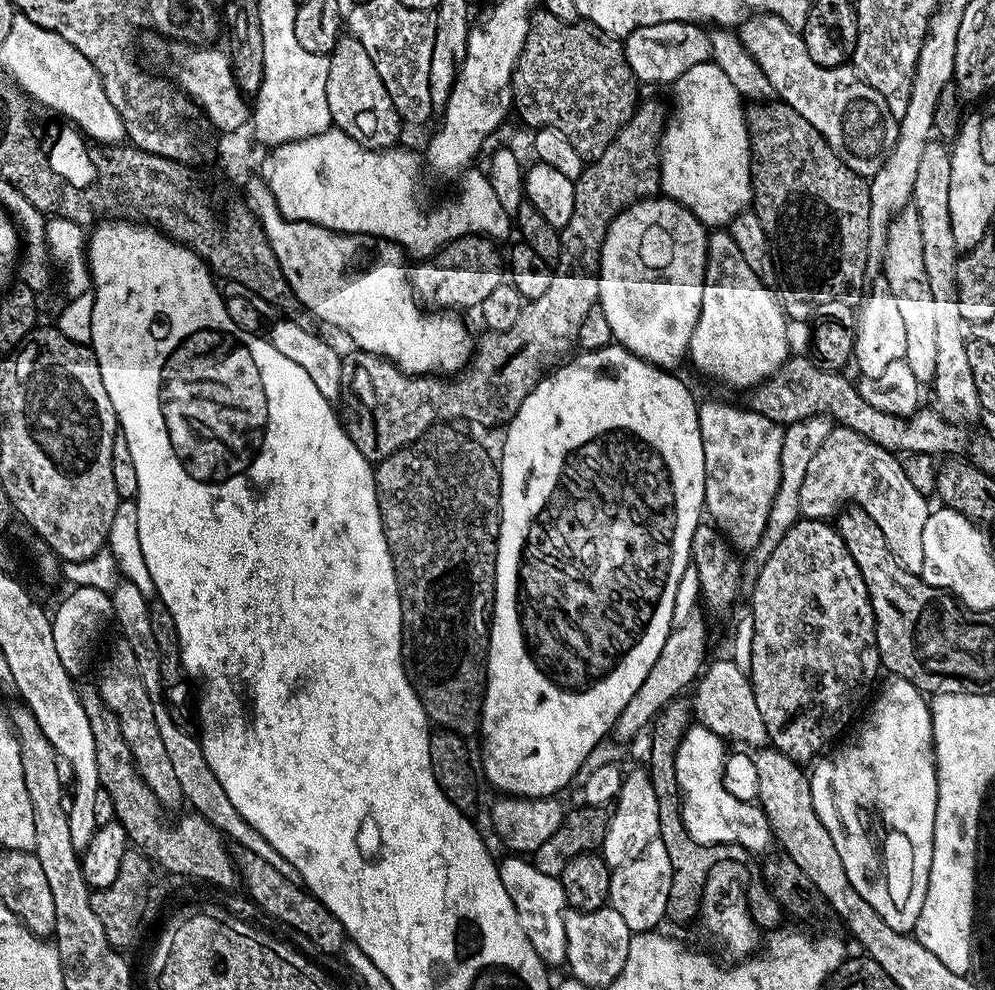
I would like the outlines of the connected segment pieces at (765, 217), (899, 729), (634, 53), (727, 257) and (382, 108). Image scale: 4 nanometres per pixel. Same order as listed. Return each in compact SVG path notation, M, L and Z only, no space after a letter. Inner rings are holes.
M756 102L747 109L746 119L748 122L748 144L752 147L752 202L756 217L762 222L762 230L766 230L768 241L772 243L774 253L774 263L778 269L782 280L785 280L796 292L801 292L806 299L812 300L813 305L825 304L826 302L846 302L856 306L861 303L862 297L866 292L866 262L867 262L867 239L870 238L870 188L869 181L863 176L859 176L822 138L798 110L794 110L783 102Z
M899 678L889 679L889 684L875 693L871 701L872 709L864 716L864 721L860 724L860 729L856 732L856 737L849 744L841 746L837 752L829 751L823 758L817 759L810 768L810 779L812 784L812 794L814 810L820 816L830 832L836 839L839 857L842 858L842 865L846 868L846 875L854 889L881 915L883 922L890 926L891 930L903 933L911 933L918 922L918 916L922 911L923 903L926 899L927 883L930 879L930 866L932 865L932 855L934 854L934 822L936 821L936 803L938 802L938 786L936 785L936 762L932 754L932 710L925 693L919 688L915 688L910 682ZM828 788L832 791L832 809L828 812Z
M686 20L674 22L658 22L654 26L642 26L634 30L629 36L623 37L626 62L630 66L632 75L641 85L665 84L671 86L676 79L690 66L709 63L712 54L712 42L709 33L703 32L701 25Z
M716 230L708 238L708 265L702 286L702 306L694 334L690 340L690 360L708 376L713 376L728 388L755 389L771 380L772 376L789 358L788 320L784 308L776 301L773 289L760 281L760 276L746 266L734 238L726 230Z
M351 34L341 35L334 50L327 55L329 60L329 74L326 81L326 99L332 115L332 124L342 129L354 142L358 142L364 148L374 148L377 150L387 150L397 143L402 129L402 121L382 78L378 78L378 70L374 70L374 61L370 59L370 54L366 54L366 49L362 47L362 42L354 38Z

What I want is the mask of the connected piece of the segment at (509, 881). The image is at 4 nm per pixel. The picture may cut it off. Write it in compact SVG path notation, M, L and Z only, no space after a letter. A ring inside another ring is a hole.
M508 854L505 857L504 861L502 859L499 861L498 867L502 886L506 886L506 894L510 894L510 902L514 902L514 910L518 910L518 922L522 922L522 928L526 930L530 944L534 946L534 950L538 950L538 958L542 958L544 964L563 965L566 961L566 922L564 921L566 901L559 879L550 874L542 874L542 870L535 868L531 859L525 858L523 855Z

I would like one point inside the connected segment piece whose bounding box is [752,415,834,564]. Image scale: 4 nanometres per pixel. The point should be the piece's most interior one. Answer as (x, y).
(801, 440)

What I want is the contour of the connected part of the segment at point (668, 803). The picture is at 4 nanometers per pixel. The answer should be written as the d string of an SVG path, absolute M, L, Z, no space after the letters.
M677 698L668 703L657 714L656 719L650 725L652 741L648 744L648 764L646 763L647 774L652 779L652 785L654 786L654 798L658 798L658 826L660 827L658 838L666 846L666 854L670 854L672 881L670 882L670 902L668 903L667 919L669 921L673 920L676 924L688 924L691 920L693 923L697 919L700 910L700 896L704 893L704 883L712 872L713 866L725 863L727 860L744 862L744 859L749 859L750 856L748 849L740 848L736 844L703 844L702 842L694 842L694 838L690 838L690 834L686 830L682 811L682 797L678 786L678 778L676 777L676 751L682 742L684 731L693 723L693 720L694 713L687 699Z

